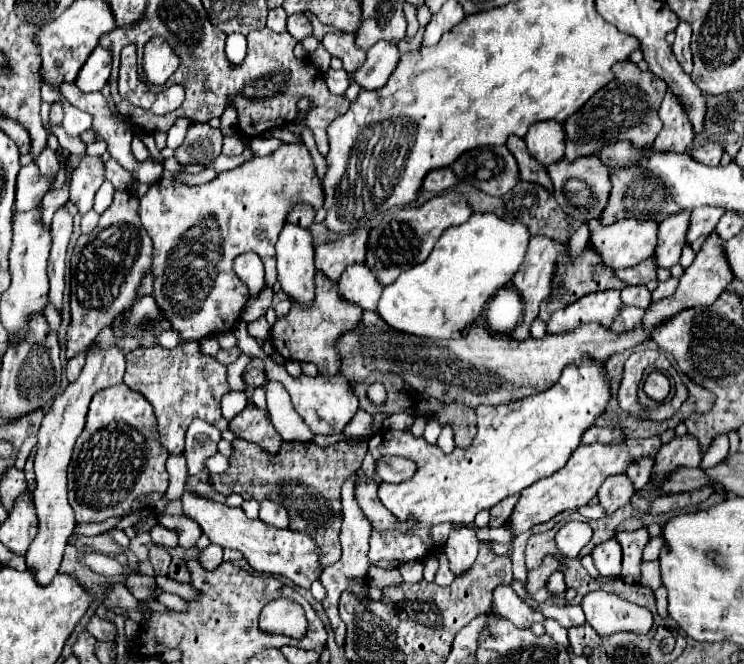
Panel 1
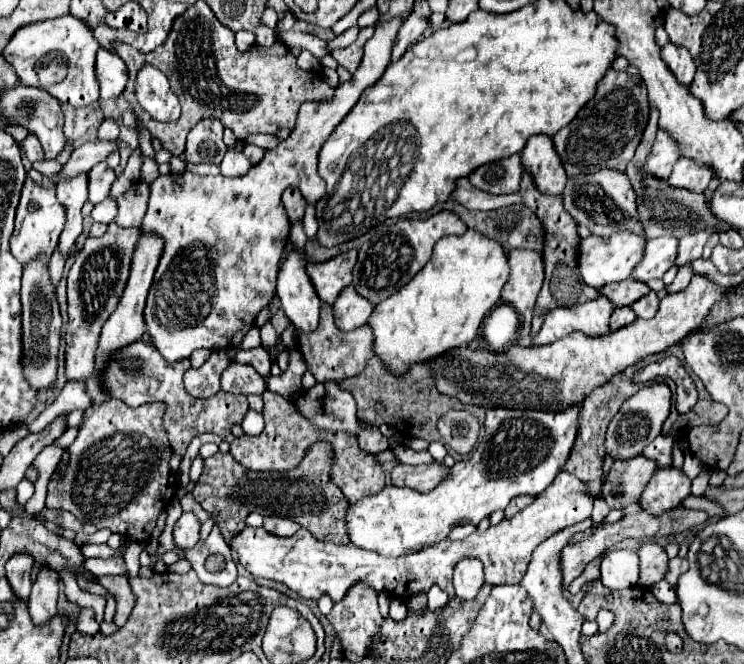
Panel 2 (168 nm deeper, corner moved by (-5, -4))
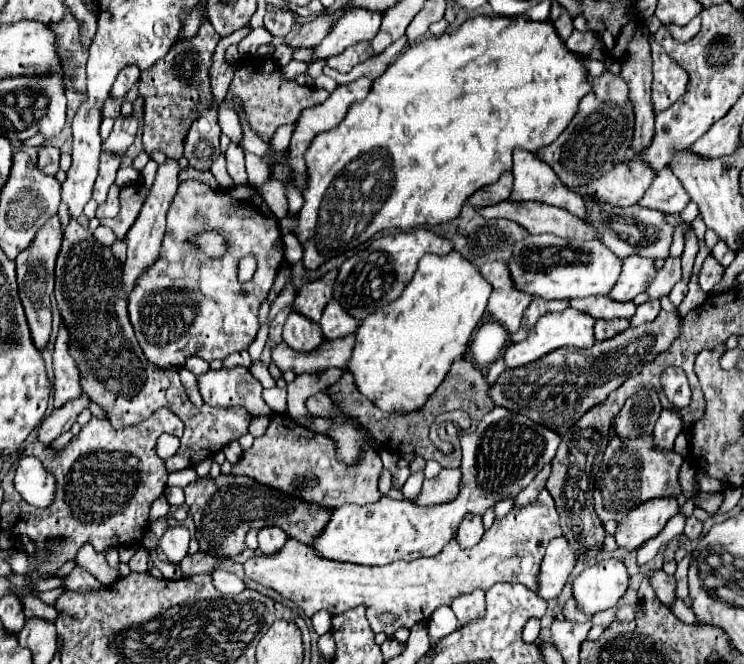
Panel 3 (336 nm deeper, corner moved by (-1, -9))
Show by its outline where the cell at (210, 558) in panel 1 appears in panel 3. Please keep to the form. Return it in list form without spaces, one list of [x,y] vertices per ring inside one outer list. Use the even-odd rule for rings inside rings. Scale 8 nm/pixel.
[[[215,569],[211,573],[213,577],[213,585],[223,593],[223,595],[237,595],[239,591],[245,589],[245,583],[243,579],[239,579],[235,573],[229,573],[229,571],[223,571],[223,569]]]

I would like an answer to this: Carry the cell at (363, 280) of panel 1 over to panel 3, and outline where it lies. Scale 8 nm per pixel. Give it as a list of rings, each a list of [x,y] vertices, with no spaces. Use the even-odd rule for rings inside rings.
[[[335,299],[325,307],[319,323],[323,329],[323,337],[329,341],[341,339],[345,335],[353,335],[359,327],[359,321],[353,319],[347,311],[343,311],[343,307],[335,303]]]

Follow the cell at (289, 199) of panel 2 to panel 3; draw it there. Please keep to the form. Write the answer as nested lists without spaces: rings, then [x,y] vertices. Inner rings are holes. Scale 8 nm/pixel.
[[[269,179],[259,187],[259,193],[265,197],[265,203],[275,213],[277,219],[283,219],[287,215],[287,189],[281,181]]]

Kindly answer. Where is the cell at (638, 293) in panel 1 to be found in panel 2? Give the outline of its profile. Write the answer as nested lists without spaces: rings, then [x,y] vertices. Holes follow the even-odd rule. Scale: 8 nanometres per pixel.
[[[649,292],[649,294],[643,296],[641,300],[637,300],[631,308],[633,308],[633,312],[635,312],[639,318],[649,320],[649,318],[653,318],[653,316],[657,314],[657,310],[659,310],[659,298],[657,298],[655,292]]]

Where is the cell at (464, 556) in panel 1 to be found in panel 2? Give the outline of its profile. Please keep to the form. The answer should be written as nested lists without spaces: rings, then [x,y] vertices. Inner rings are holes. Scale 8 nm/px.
[[[461,560],[455,566],[453,584],[455,584],[455,596],[457,598],[473,600],[477,596],[477,592],[481,590],[481,586],[485,584],[481,562],[477,562],[477,560]]]

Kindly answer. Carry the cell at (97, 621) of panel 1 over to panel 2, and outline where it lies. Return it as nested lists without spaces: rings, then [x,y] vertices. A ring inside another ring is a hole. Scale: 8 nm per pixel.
[[[83,608],[83,610],[79,612],[77,630],[79,630],[79,632],[85,632],[85,634],[97,634],[97,632],[99,632],[99,624],[97,624],[97,620],[93,618],[93,610],[91,610],[91,608]]]

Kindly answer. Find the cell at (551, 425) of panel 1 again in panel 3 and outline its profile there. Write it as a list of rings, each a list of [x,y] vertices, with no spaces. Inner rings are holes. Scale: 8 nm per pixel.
[[[493,407],[481,419],[475,433],[465,431],[457,433],[457,437],[463,449],[463,477],[455,499],[433,507],[421,507],[391,497],[381,497],[377,503],[365,507],[341,505],[333,511],[325,531],[311,543],[313,549],[321,557],[359,565],[387,565],[399,559],[411,561],[417,557],[433,557],[455,537],[465,515],[483,515],[497,501],[517,497],[535,479],[537,471],[553,459],[561,443],[559,433],[503,407]]]

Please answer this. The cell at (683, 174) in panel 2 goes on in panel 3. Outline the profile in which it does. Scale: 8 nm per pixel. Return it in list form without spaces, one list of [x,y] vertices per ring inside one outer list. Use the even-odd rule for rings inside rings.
[[[665,167],[657,173],[649,191],[639,201],[639,205],[663,213],[681,213],[689,201],[691,199],[687,191],[681,187],[681,181],[671,173],[669,167]]]

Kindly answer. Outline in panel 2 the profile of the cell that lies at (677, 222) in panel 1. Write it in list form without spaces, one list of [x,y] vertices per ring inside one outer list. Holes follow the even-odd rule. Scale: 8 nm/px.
[[[647,238],[643,248],[643,258],[633,268],[631,280],[647,282],[651,278],[663,278],[663,274],[673,266],[673,258],[677,256],[677,238]]]

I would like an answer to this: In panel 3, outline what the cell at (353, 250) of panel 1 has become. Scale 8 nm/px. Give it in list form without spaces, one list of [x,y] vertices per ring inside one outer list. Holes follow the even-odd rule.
[[[337,269],[329,271],[325,277],[317,279],[317,281],[305,283],[299,289],[299,295],[297,295],[295,303],[293,303],[293,309],[303,313],[305,317],[309,317],[313,321],[319,321],[321,315],[323,315],[325,305],[333,299],[335,277],[337,277]]]

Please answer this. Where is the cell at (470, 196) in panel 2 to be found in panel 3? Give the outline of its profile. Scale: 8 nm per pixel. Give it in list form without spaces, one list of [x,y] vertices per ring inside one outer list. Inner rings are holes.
[[[501,201],[497,205],[479,207],[477,213],[485,219],[511,219],[523,225],[529,233],[553,233],[565,239],[597,239],[597,231],[565,209],[537,201]]]

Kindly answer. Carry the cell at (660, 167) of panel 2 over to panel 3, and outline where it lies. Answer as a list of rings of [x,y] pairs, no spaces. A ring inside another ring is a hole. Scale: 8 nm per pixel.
[[[635,159],[633,163],[619,163],[603,177],[587,183],[579,189],[581,195],[593,195],[599,201],[607,201],[611,205],[627,207],[635,205],[641,195],[649,189],[649,183],[653,183],[653,175],[657,175],[649,163],[643,159]]]

